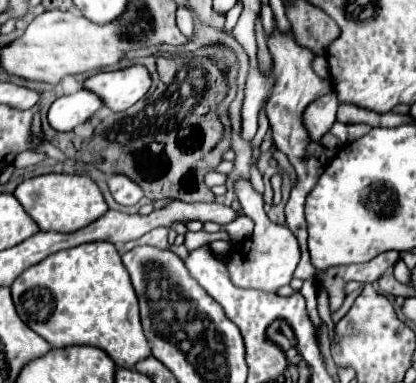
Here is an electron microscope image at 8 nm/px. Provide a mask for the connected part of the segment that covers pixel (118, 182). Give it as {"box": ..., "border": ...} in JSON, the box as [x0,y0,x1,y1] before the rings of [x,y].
{"box":[107,175,143,205],"border":[[[111,175],[107,183],[115,201],[121,205],[135,205],[143,197],[141,187],[137,187],[131,179],[125,179],[125,175]]]}

